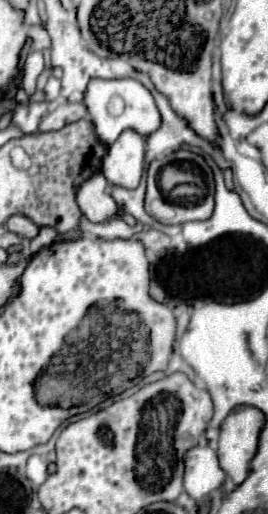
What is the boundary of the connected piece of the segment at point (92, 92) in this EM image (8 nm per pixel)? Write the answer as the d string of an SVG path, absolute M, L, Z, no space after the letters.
M92 79L84 93L84 103L100 141L106 145L112 145L126 129L136 129L140 135L148 137L160 127L160 113L152 93L136 79Z

